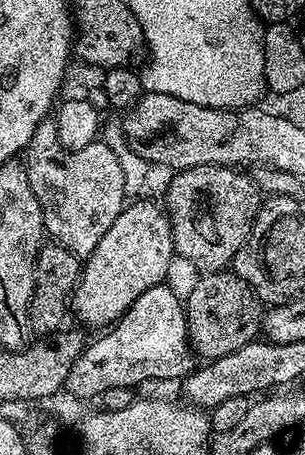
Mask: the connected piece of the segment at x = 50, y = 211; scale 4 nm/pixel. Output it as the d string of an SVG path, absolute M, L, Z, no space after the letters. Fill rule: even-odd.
M45 130L35 131L32 141L24 153L24 166L28 173L28 185L32 185L32 193L36 193L36 201L40 201L42 226L45 234L53 242L60 244L74 255L85 257L90 255L100 245L100 237L112 229L116 217L120 217L122 208L127 206L128 196L124 191L124 174L112 153L102 141L84 145L84 149L70 151L62 145L56 133L45 135Z

